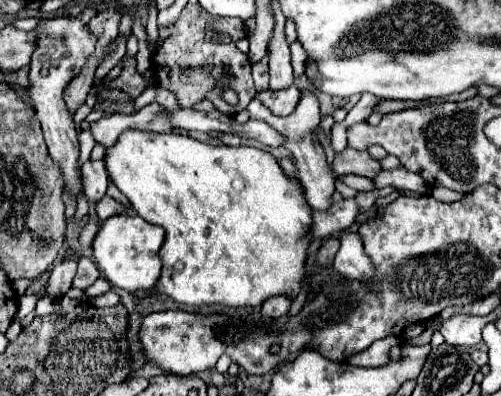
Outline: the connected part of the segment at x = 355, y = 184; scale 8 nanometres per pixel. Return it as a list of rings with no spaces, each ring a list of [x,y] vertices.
[[[344,175],[344,177],[340,177],[340,181],[356,191],[372,191],[374,189],[374,181],[368,177],[360,177],[360,175]]]

